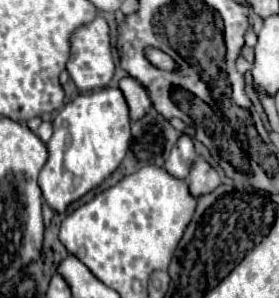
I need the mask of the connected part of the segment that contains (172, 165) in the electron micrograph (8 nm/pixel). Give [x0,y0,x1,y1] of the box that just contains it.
[164,133,196,179]

